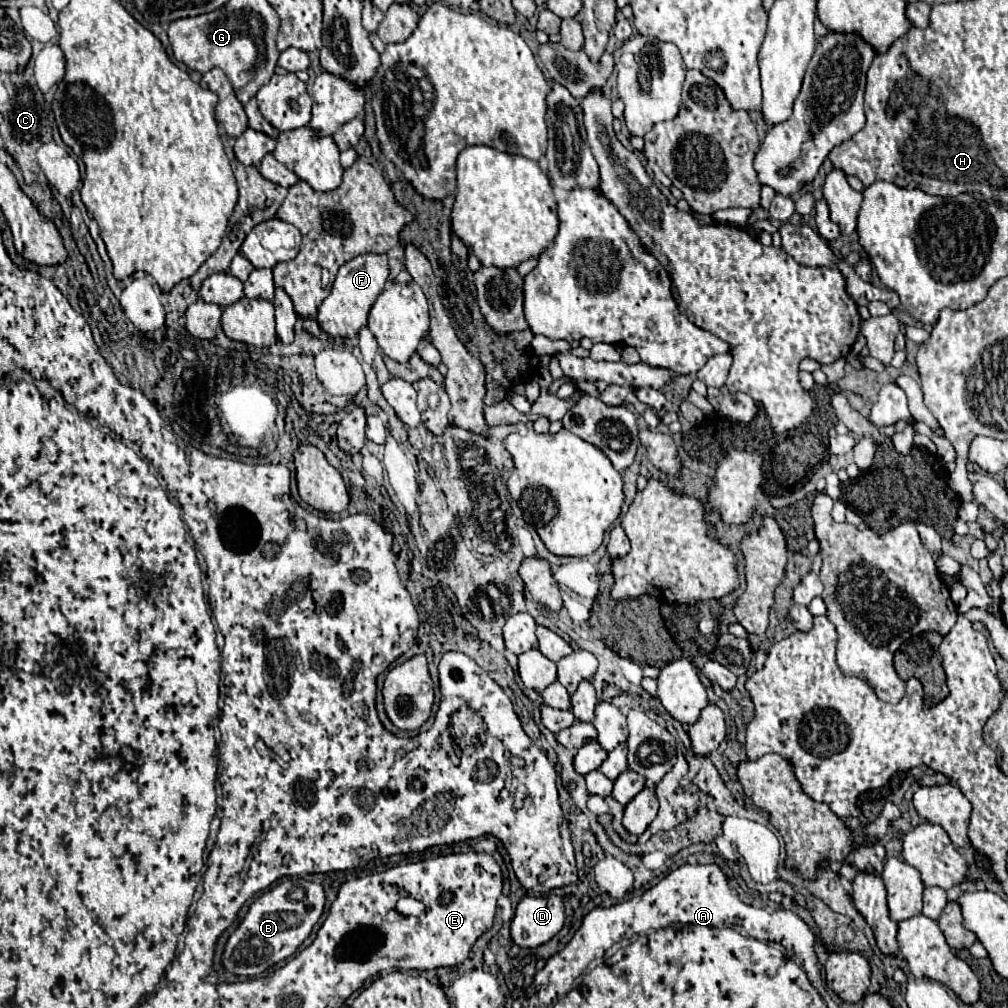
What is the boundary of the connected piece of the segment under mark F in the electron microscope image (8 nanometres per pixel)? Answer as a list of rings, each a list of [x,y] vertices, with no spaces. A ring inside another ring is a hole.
[[[361,254],[349,262],[345,262],[337,278],[333,282],[331,294],[323,300],[319,306],[317,322],[319,326],[329,334],[329,336],[345,336],[353,338],[361,326],[367,326],[369,310],[375,304],[377,296],[383,292],[385,282],[389,278],[389,264],[387,264],[387,254]]]

